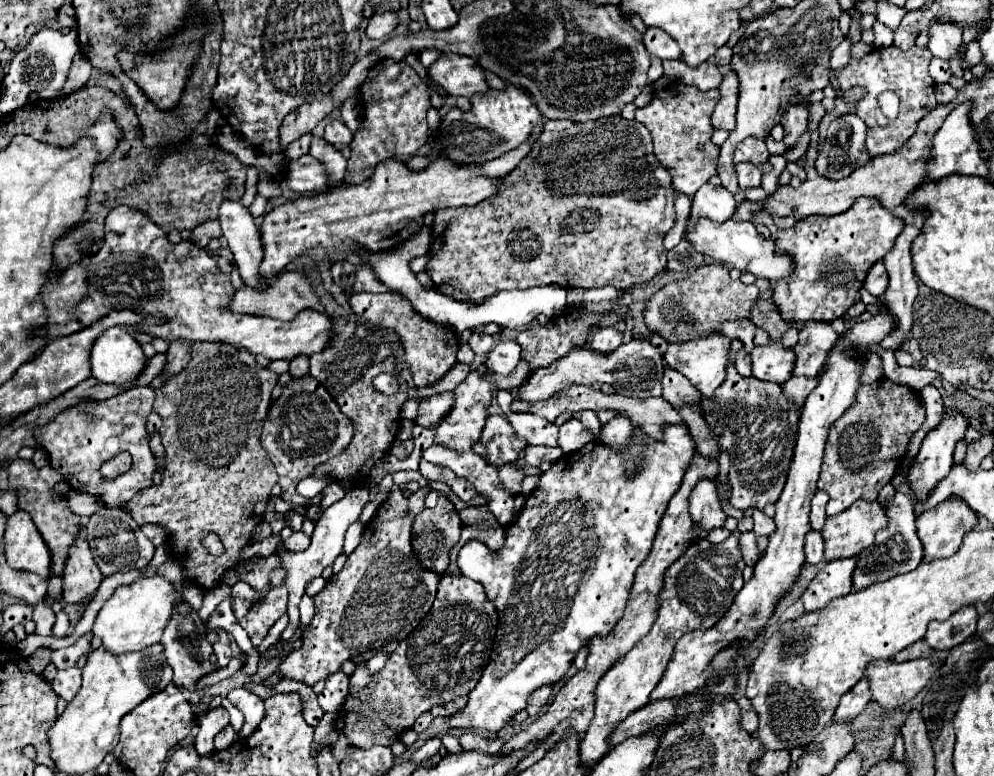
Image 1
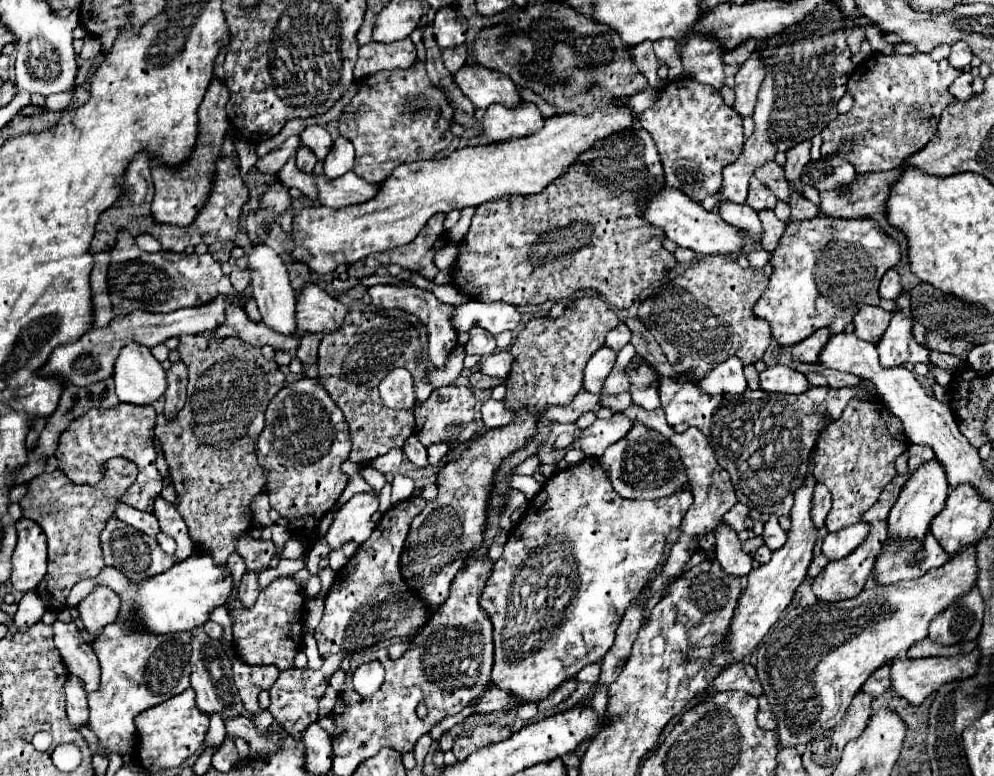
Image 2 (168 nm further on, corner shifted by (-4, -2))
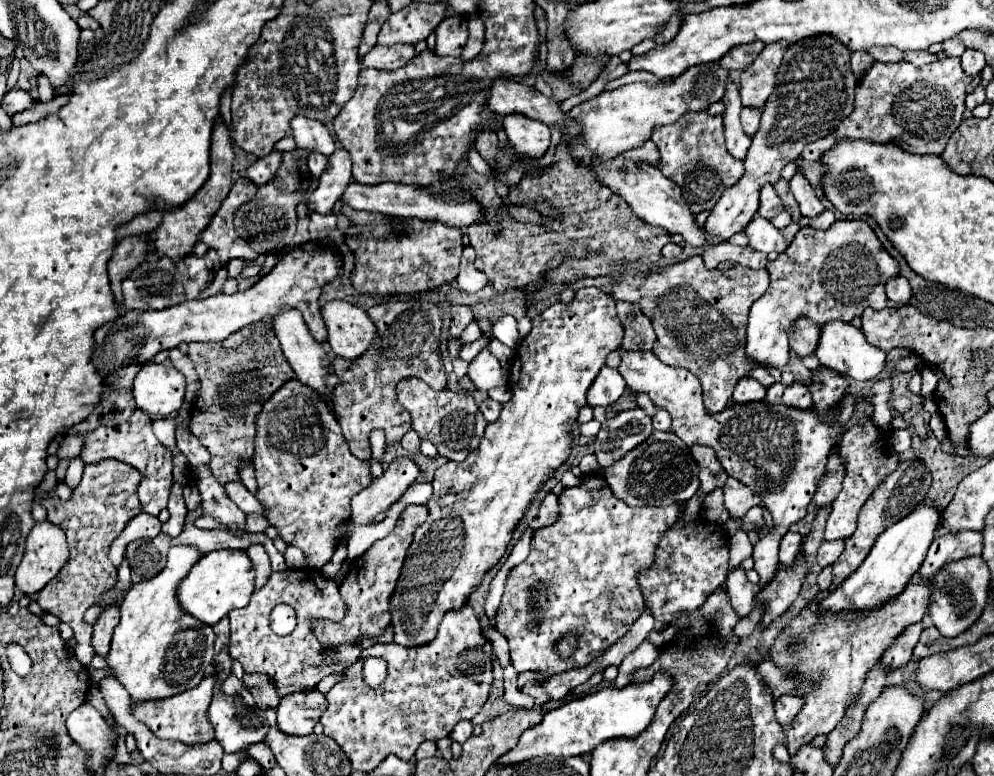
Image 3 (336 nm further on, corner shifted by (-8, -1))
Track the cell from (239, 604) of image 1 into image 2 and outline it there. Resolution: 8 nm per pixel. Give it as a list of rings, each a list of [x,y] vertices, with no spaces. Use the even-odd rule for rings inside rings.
[[[246,571],[246,575],[242,577],[242,583],[238,587],[238,601],[244,607],[252,607],[256,603],[256,599],[258,599],[260,589],[258,589],[258,581],[256,579],[258,577],[254,573],[250,573],[250,571]]]

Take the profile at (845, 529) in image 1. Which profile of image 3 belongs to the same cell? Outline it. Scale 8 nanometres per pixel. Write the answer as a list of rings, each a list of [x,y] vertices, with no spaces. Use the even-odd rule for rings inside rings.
[[[834,540],[834,542],[822,542],[822,546],[818,548],[818,554],[816,554],[816,562],[826,568],[826,566],[832,566],[834,560],[842,554],[844,550],[844,540]]]

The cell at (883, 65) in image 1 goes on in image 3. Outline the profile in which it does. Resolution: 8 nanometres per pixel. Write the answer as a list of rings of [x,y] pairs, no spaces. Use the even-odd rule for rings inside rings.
[[[942,58],[938,62],[926,64],[916,68],[910,62],[896,62],[896,64],[880,64],[876,62],[872,70],[858,82],[856,86],[856,106],[854,112],[842,120],[836,134],[840,138],[866,138],[872,142],[894,142],[900,148],[914,152],[914,154],[942,154],[946,148],[948,138],[962,122],[964,114],[964,100],[966,100],[966,86],[972,82],[970,76],[962,72],[958,58]]]

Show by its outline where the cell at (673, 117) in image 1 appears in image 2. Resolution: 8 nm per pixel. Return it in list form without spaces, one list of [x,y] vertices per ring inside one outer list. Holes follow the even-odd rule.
[[[680,79],[680,81],[668,83],[660,91],[660,99],[656,101],[656,105],[640,113],[638,119],[642,127],[652,135],[658,147],[660,161],[664,165],[666,185],[684,191],[692,201],[698,201],[698,203],[704,201],[706,195],[712,195],[722,187],[722,167],[736,161],[736,157],[742,151],[742,143],[744,143],[742,119],[734,113],[730,105],[724,103],[724,99],[720,97],[716,89],[712,89],[710,85],[702,85],[698,81],[692,81],[692,79]]]

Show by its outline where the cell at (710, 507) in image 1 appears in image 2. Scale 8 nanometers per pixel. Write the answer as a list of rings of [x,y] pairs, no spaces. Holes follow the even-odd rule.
[[[724,521],[716,523],[716,529],[712,533],[716,537],[716,559],[720,561],[722,569],[736,577],[748,575],[752,569],[752,557],[742,553],[738,533]]]

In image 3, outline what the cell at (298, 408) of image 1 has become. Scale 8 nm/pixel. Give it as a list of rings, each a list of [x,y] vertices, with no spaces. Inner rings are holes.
[[[296,378],[280,386],[258,412],[256,450],[252,462],[256,468],[256,482],[258,482],[256,498],[264,508],[268,524],[278,530],[278,536],[286,544],[298,546],[306,554],[310,568],[320,570],[326,562],[332,560],[336,546],[344,538],[338,526],[342,522],[348,522],[352,496],[362,492],[372,482],[370,464],[350,454],[348,444],[342,436],[342,428],[330,406],[312,388],[300,384]]]

